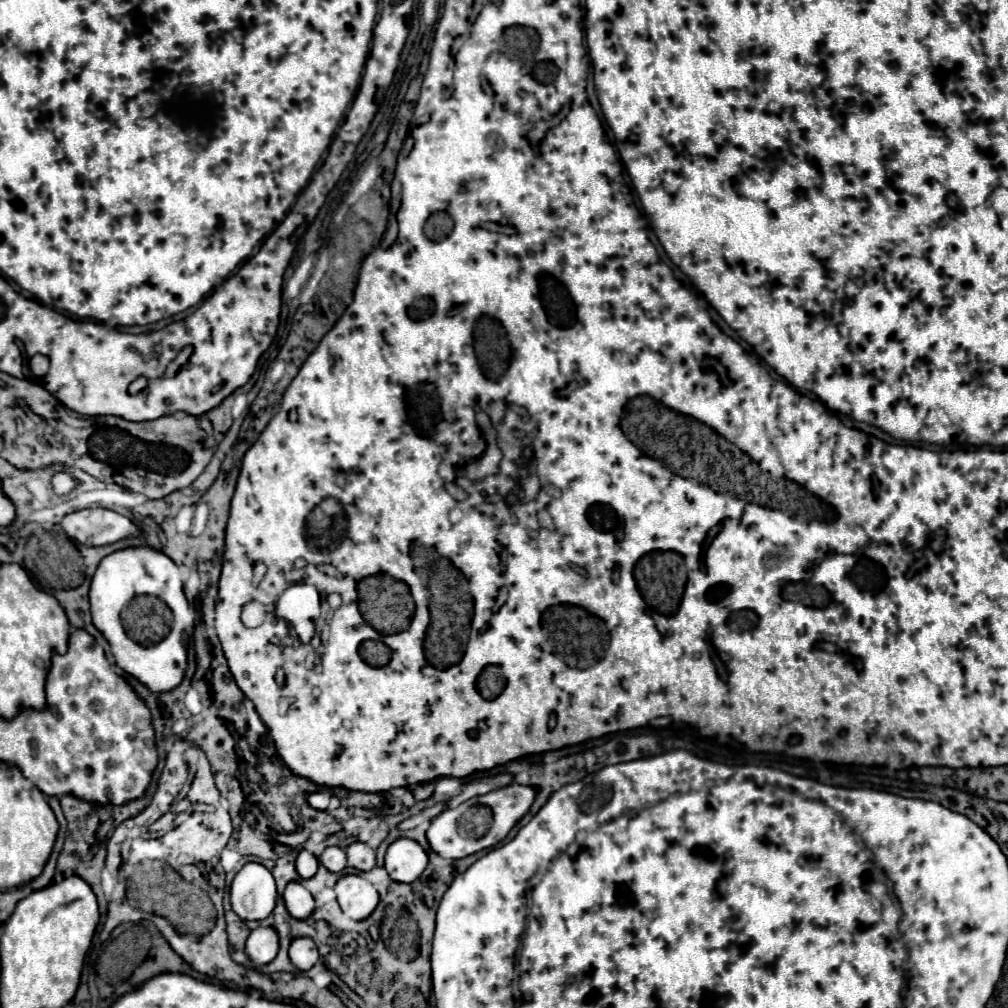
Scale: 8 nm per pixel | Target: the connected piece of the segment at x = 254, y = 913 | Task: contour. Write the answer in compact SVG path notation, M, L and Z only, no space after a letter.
M246 863L230 885L232 909L240 919L266 919L276 905L276 883L260 863Z

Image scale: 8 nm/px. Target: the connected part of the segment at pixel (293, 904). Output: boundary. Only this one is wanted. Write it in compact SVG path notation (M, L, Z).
M294 881L286 885L284 903L286 903L288 913L294 919L306 919L314 911L314 897L312 897L312 893L306 887L302 887L300 883L294 883Z

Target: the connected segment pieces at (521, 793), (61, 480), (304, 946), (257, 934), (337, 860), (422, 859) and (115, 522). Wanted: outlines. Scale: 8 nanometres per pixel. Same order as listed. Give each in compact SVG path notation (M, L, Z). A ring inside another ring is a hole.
M508 785L504 789L496 789L486 795L472 797L454 809L444 809L430 823L430 829L426 833L428 843L436 853L440 853L448 859L462 859L462 857L478 853L482 849L494 847L530 811L534 797L536 797L536 791L528 785Z
M56 473L54 479L52 479L52 487L54 487L54 491L56 491L58 495L68 493L74 485L76 485L76 481L74 481L68 473Z
M300 937L294 939L290 945L290 961L300 969L300 971L308 971L310 967L314 967L320 959L318 947L314 943L314 939L308 937Z
M256 927L246 941L246 953L256 963L270 963L278 953L276 931L272 931L272 927Z
M336 845L334 847L326 847L324 853L318 859L328 871L338 873L338 871L342 871L346 867L346 849L336 847Z
M400 837L386 851L386 871L392 879L402 883L416 881L428 865L426 849L414 841Z
M82 509L62 519L66 535L84 545L108 545L138 535L138 529L124 515L110 509Z

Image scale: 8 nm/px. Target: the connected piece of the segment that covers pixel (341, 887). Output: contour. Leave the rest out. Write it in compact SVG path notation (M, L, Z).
M344 875L334 885L340 909L350 919L366 919L378 905L378 891L360 875Z

